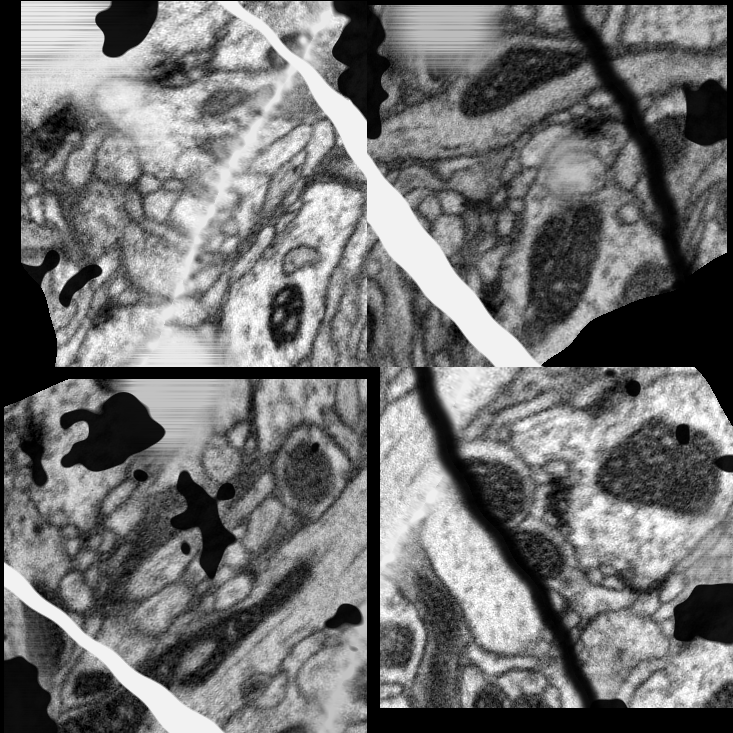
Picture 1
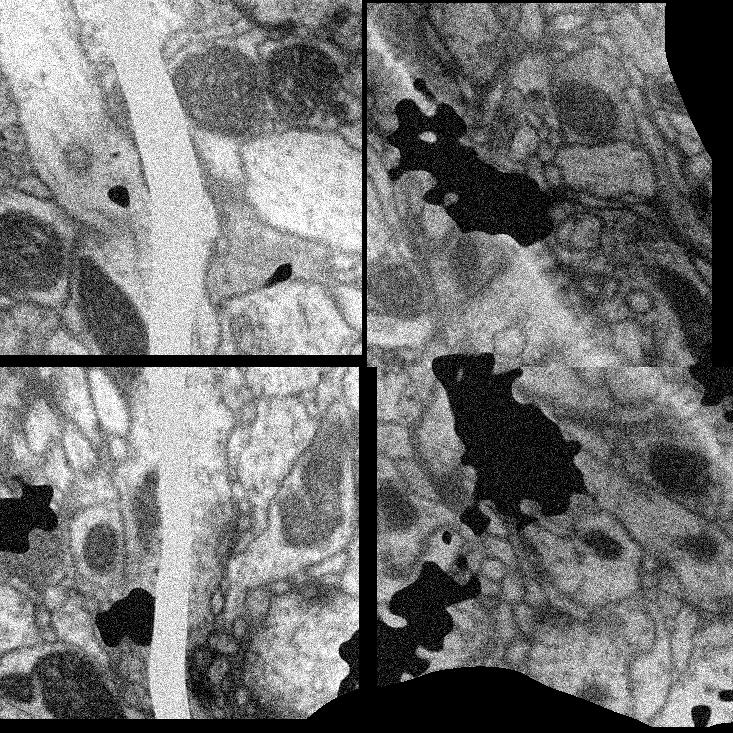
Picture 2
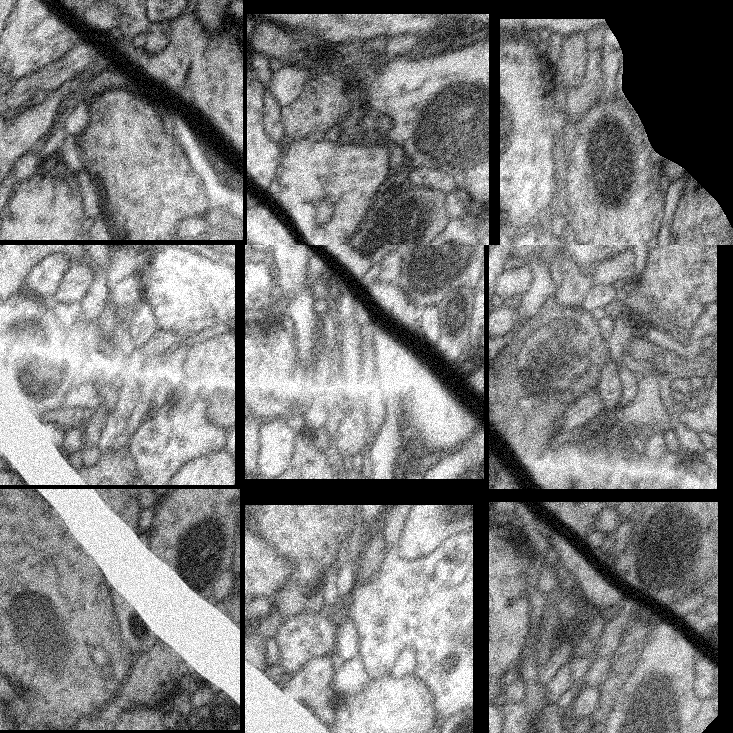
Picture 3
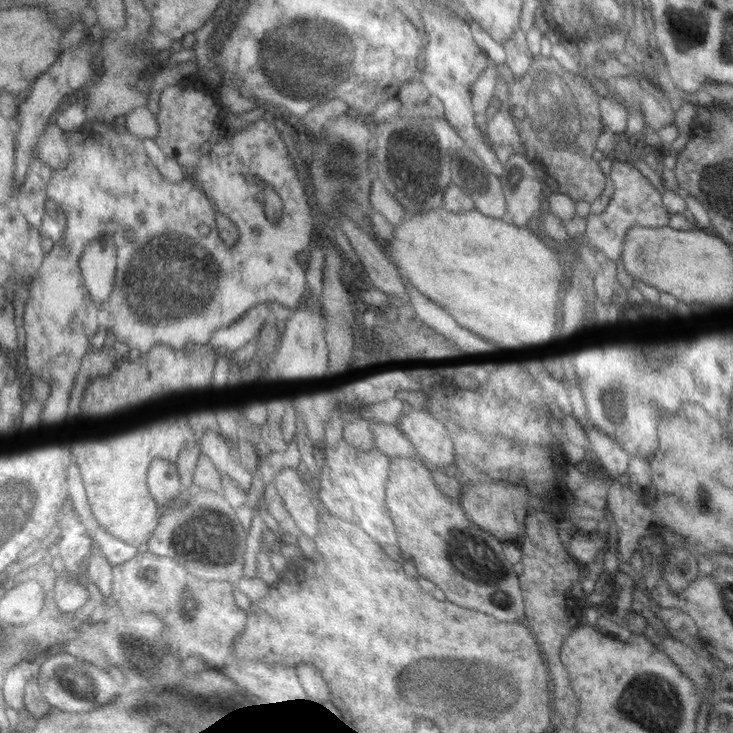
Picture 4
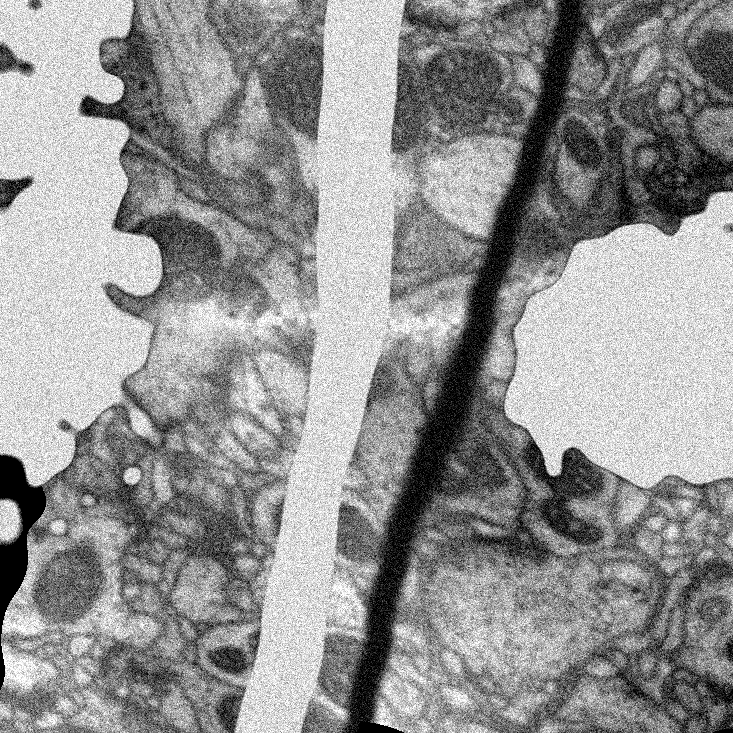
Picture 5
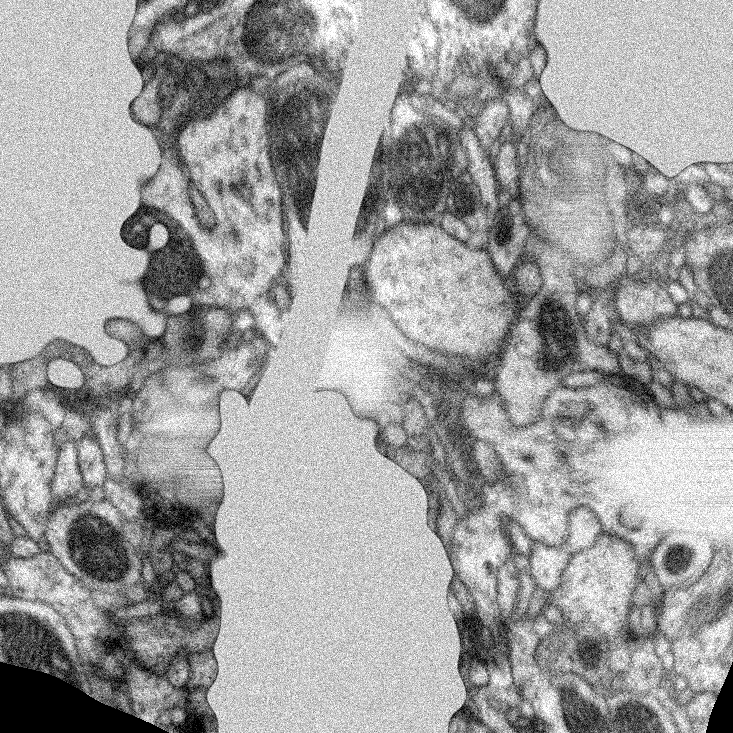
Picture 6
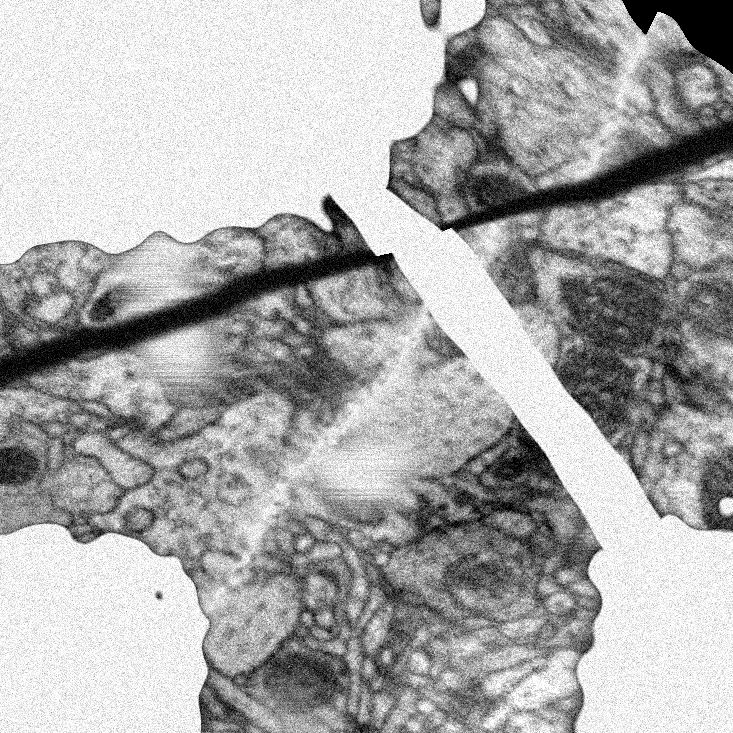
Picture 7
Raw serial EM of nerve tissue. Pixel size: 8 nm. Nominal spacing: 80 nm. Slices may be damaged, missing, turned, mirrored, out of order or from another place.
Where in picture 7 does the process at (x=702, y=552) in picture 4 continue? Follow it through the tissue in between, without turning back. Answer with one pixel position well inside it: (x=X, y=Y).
(x=80, y=487)

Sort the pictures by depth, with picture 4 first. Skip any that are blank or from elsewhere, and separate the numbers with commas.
4, 3, 6, 7, 5, 2, 1

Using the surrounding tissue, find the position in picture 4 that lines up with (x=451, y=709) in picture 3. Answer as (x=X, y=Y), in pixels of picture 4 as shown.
(x=719, y=403)

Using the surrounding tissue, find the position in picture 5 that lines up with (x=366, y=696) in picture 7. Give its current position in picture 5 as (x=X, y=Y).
(x=684, y=0)

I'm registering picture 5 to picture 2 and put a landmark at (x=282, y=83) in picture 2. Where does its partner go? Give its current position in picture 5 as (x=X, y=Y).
(x=447, y=87)

